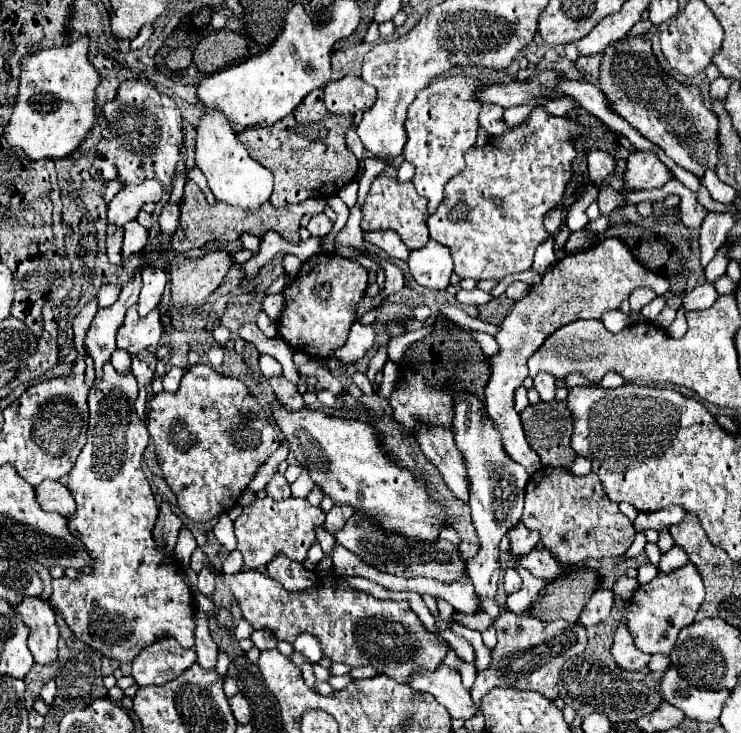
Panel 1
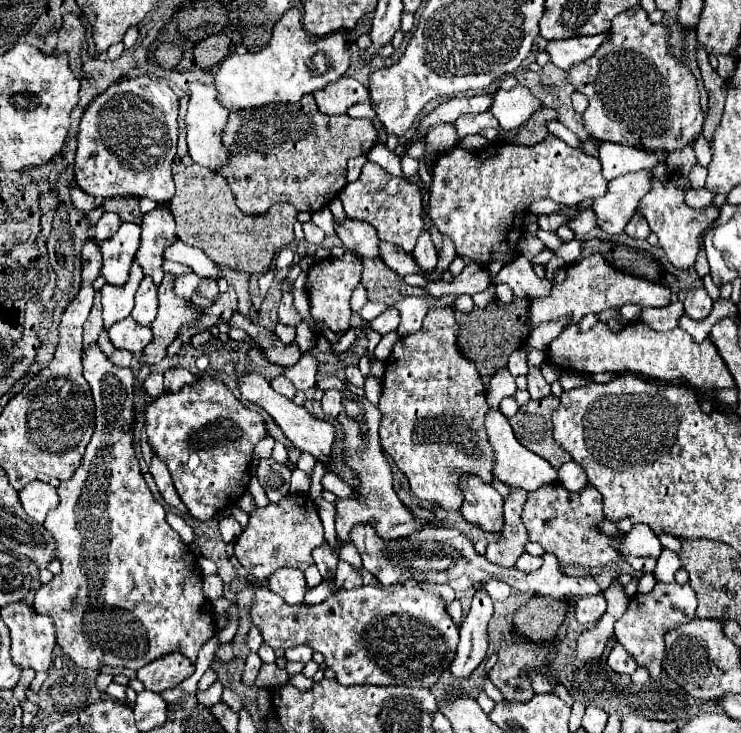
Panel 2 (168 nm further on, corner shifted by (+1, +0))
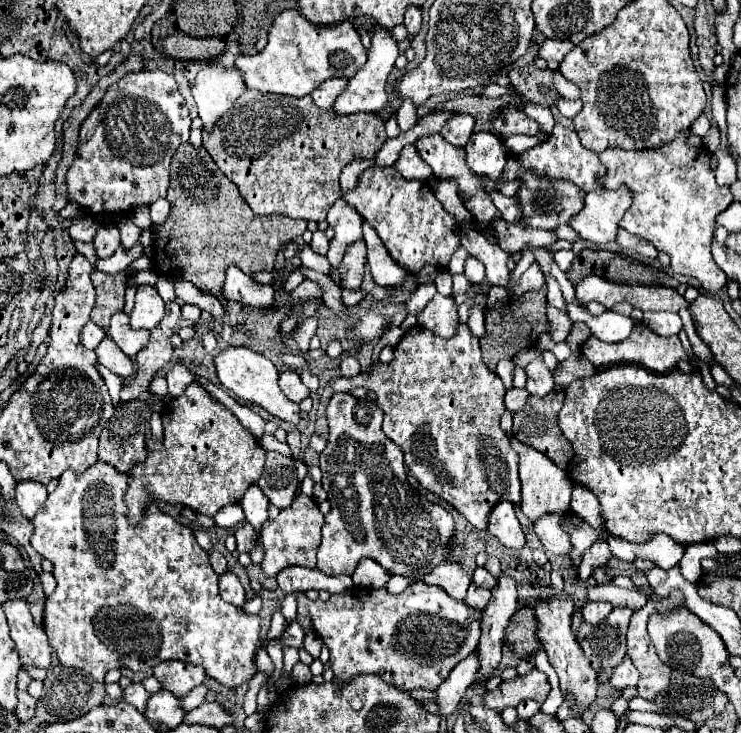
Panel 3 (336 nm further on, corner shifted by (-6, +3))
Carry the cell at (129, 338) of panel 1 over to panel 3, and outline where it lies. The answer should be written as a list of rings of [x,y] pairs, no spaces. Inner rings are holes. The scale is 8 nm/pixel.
[[[117,312],[111,318],[107,336],[123,350],[123,354],[127,354],[129,358],[135,358],[135,354],[139,350],[143,350],[145,342],[149,342],[149,332],[131,328],[127,320],[129,320],[129,316],[125,312]]]

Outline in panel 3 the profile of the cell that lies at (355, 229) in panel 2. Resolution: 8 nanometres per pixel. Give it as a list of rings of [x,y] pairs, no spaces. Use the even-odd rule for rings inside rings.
[[[339,198],[327,212],[327,222],[335,230],[335,235],[330,241],[326,257],[332,268],[338,268],[345,250],[349,244],[363,238],[363,218],[349,206],[343,198]]]

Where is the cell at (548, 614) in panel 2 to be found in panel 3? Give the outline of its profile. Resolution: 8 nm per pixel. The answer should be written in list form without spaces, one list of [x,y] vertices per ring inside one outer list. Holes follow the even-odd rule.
[[[529,606],[519,608],[511,618],[505,630],[505,642],[513,646],[515,652],[523,650],[533,654],[541,648],[541,642],[537,642],[537,622],[533,622],[533,610],[529,610]]]

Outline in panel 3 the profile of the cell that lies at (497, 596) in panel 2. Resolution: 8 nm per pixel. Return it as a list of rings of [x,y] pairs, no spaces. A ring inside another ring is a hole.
[[[477,568],[475,570],[475,574],[473,574],[473,582],[477,584],[477,586],[481,586],[481,588],[493,588],[493,586],[497,586],[497,578],[495,576],[491,576],[485,568]]]

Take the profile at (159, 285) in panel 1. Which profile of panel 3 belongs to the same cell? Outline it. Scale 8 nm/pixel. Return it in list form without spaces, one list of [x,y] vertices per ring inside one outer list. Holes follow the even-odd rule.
[[[139,286],[135,294],[135,306],[133,312],[129,314],[129,324],[133,328],[147,328],[151,330],[161,322],[165,314],[165,302],[157,294],[153,286]]]

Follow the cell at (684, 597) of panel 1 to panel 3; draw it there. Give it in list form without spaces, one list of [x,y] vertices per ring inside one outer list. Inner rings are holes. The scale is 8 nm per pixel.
[[[673,594],[673,598],[651,596],[651,600],[641,610],[635,610],[633,616],[631,616],[629,630],[627,630],[627,656],[633,660],[633,664],[641,672],[641,678],[639,678],[637,686],[639,686],[639,696],[645,698],[645,700],[653,700],[661,690],[667,690],[669,688],[669,674],[671,674],[671,668],[657,658],[657,652],[655,652],[655,648],[651,644],[651,638],[647,634],[647,620],[657,610],[669,612],[669,610],[677,610],[677,608],[685,608],[685,602],[681,602],[681,594]]]

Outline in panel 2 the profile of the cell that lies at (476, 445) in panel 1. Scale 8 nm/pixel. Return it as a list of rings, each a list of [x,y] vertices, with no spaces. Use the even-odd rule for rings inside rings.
[[[482,589],[476,591],[472,607],[460,625],[460,643],[456,659],[450,665],[450,673],[458,679],[470,677],[470,673],[484,661],[488,653],[488,621],[492,617],[492,603]]]

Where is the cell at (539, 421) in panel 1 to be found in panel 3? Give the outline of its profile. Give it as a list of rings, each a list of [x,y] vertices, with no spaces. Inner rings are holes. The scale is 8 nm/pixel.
[[[555,390],[549,392],[549,394],[543,396],[543,398],[529,396],[525,408],[521,408],[519,412],[515,412],[515,416],[513,416],[513,436],[515,436],[519,442],[523,442],[523,444],[527,444],[527,446],[543,452],[545,456],[549,456],[559,468],[567,468],[567,464],[569,464],[571,458],[573,458],[573,446],[571,446],[571,442],[561,434],[561,430],[559,430],[559,426],[557,426],[557,412],[559,412],[561,406],[563,406],[563,398],[565,398],[563,392],[555,392]]]

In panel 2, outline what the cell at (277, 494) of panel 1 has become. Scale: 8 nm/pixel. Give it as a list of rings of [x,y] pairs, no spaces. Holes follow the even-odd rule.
[[[272,457],[260,459],[256,477],[260,485],[264,487],[270,503],[278,503],[282,497],[290,493],[290,469]]]

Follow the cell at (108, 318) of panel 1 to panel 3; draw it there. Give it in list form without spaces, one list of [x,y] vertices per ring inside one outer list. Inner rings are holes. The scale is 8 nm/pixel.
[[[159,278],[159,282],[157,282],[155,288],[157,288],[159,296],[161,296],[165,302],[177,298],[177,296],[175,296],[175,286],[173,286],[173,280],[171,280],[171,278]]]

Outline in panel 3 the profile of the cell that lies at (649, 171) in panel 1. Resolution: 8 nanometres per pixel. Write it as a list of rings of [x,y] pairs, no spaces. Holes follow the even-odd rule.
[[[625,186],[617,190],[589,192],[585,196],[583,210],[571,220],[571,226],[581,234],[583,240],[605,244],[613,242],[619,230],[619,222],[625,210],[631,206],[633,194]]]

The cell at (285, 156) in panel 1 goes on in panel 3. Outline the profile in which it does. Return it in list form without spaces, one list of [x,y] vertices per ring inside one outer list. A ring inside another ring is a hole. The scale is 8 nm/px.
[[[245,90],[225,114],[211,134],[203,134],[203,148],[215,160],[219,170],[239,188],[249,208],[259,216],[285,214],[289,218],[305,218],[323,222],[329,206],[341,196],[339,174],[355,156],[373,158],[385,144],[385,122],[377,114],[333,114],[321,110],[311,96],[293,98],[281,94],[261,94],[259,90]]]

